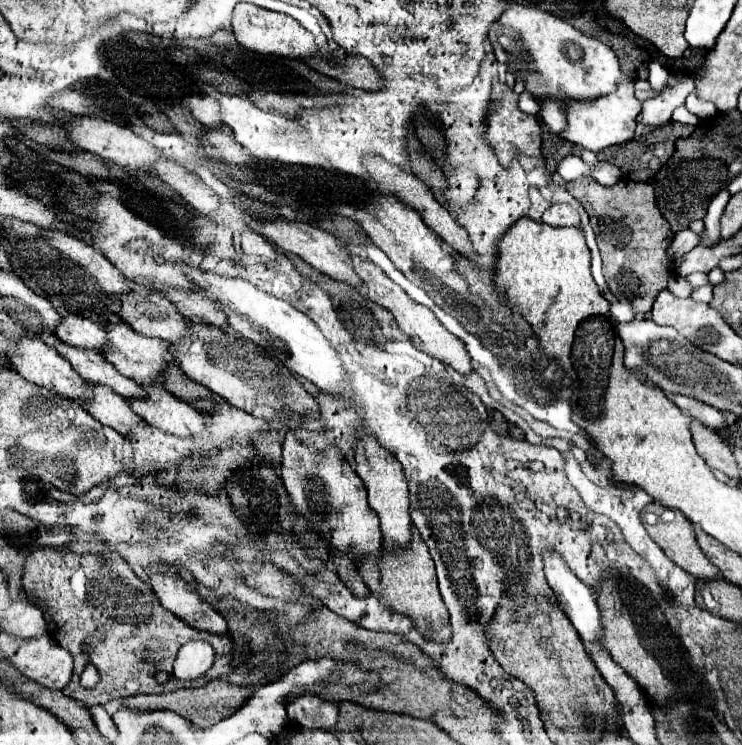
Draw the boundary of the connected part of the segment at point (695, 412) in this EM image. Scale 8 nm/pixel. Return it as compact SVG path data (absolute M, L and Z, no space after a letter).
M672 394L672 402L688 416L696 418L698 422L702 422L704 426L712 428L712 430L720 430L722 428L722 422L724 422L724 414L700 400L694 400L694 398L688 398L688 396L682 396L682 394Z

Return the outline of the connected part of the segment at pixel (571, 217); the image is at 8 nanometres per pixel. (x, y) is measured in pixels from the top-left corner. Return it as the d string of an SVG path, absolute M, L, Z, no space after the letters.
M552 204L544 214L542 222L550 226L576 226L580 228L580 216L572 204Z

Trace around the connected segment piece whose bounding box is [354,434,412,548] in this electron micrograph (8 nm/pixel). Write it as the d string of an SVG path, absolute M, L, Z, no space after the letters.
M362 434L354 446L356 474L364 480L368 490L368 502L380 518L380 530L384 536L384 548L404 548L410 540L410 502L408 502L408 484L402 466L398 464L394 452L380 446L376 436Z

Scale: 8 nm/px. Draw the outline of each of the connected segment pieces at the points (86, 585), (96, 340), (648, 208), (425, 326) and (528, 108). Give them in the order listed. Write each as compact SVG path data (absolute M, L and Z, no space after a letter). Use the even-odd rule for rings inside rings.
M40 546L38 550L30 552L24 562L22 588L38 604L38 608L42 608L44 616L52 620L50 636L74 658L74 676L62 692L78 702L84 702L86 706L106 704L108 700L122 700L136 694L162 694L182 686L204 686L212 678L222 676L222 654L236 650L236 642L230 636L218 636L192 628L184 620L176 618L170 610L162 608L154 590L134 574L134 570L118 552L76 556L70 550ZM94 632L102 632L102 640L96 644L94 652L86 656L84 642ZM136 634L142 634L144 640L162 640L166 650L178 650L192 638L208 640L216 650L216 662L198 680L180 682L170 676L166 684L160 684L156 680L156 672L164 672L164 660L160 664L140 664L138 642L142 640L138 640ZM88 662L96 666L100 676L94 688L80 686L80 674Z
M68 314L60 318L60 324L56 326L56 336L72 346L78 348L94 348L102 352L102 346L106 344L104 330L94 324L92 320L78 316L78 314Z
M554 174L552 180L554 184L564 186L588 212L598 248L602 252L604 276L612 294L620 302L632 304L638 318L642 318L646 312L650 312L658 292L664 290L668 280L674 276L674 262L666 256L674 234L656 208L652 186L632 180L620 180L614 186L602 186L586 176L566 182L558 174Z
M350 250L350 256L352 256L352 262L354 262L354 272L356 272L356 274L360 276L360 280L364 282L364 284L362 284L362 290L366 290L366 296L368 296L374 304L378 304L378 306L382 306L382 308L386 308L388 312L394 314L394 318L396 318L400 330L402 330L404 334L408 334L410 340L414 340L414 346L416 346L418 350L422 350L422 352L426 352L426 354L438 358L440 362L450 364L450 366L452 366L454 370L458 370L460 374L468 374L468 372L472 370L470 356L468 356L468 352L466 352L464 342L458 340L454 334L450 334L450 332L440 324L440 320L434 316L434 312L432 312L430 308L426 308L426 306L414 302L414 300L412 300L398 284L394 284L374 262L360 258L360 256L354 254L352 250Z
M522 92L520 94L520 102L518 106L522 108L522 112L528 112L528 114L538 114L540 108L542 108L542 102L538 96L530 96L530 92Z

